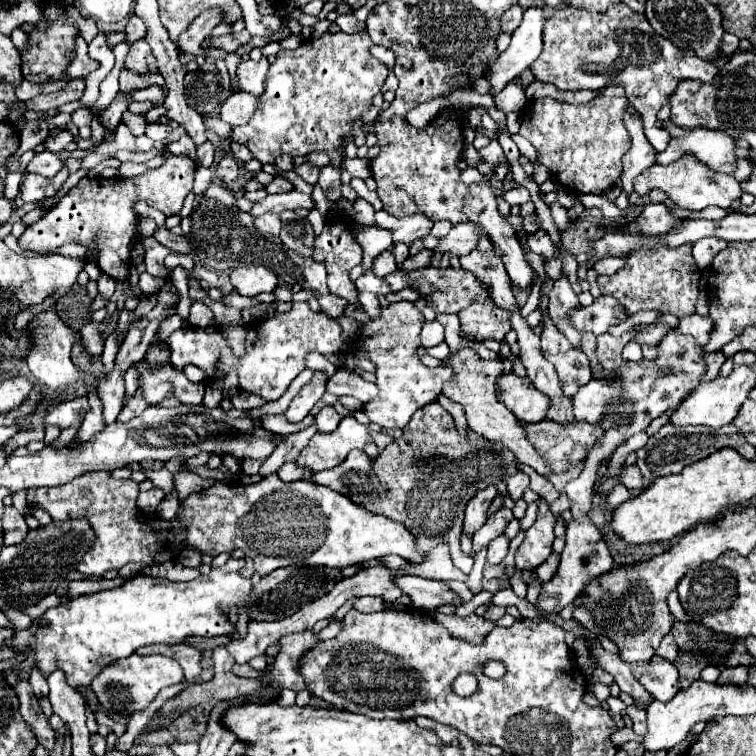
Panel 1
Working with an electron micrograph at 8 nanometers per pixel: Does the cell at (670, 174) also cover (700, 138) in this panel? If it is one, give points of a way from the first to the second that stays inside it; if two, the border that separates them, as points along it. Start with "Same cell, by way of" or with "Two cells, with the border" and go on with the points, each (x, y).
Two cells, with the border (656, 163), (663, 165), (671, 164), (683, 157), (683, 155), (689, 154), (694, 155), (695, 159), (703, 162), (707, 167), (716, 172), (733, 174)

